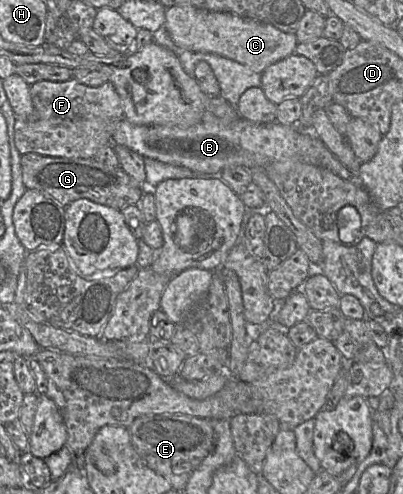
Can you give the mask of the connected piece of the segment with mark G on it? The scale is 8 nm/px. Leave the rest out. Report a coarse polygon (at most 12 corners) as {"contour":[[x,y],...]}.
{"contour":[[26,153],[27,190],[64,207],[87,199],[121,211],[142,188],[94,158]]}

